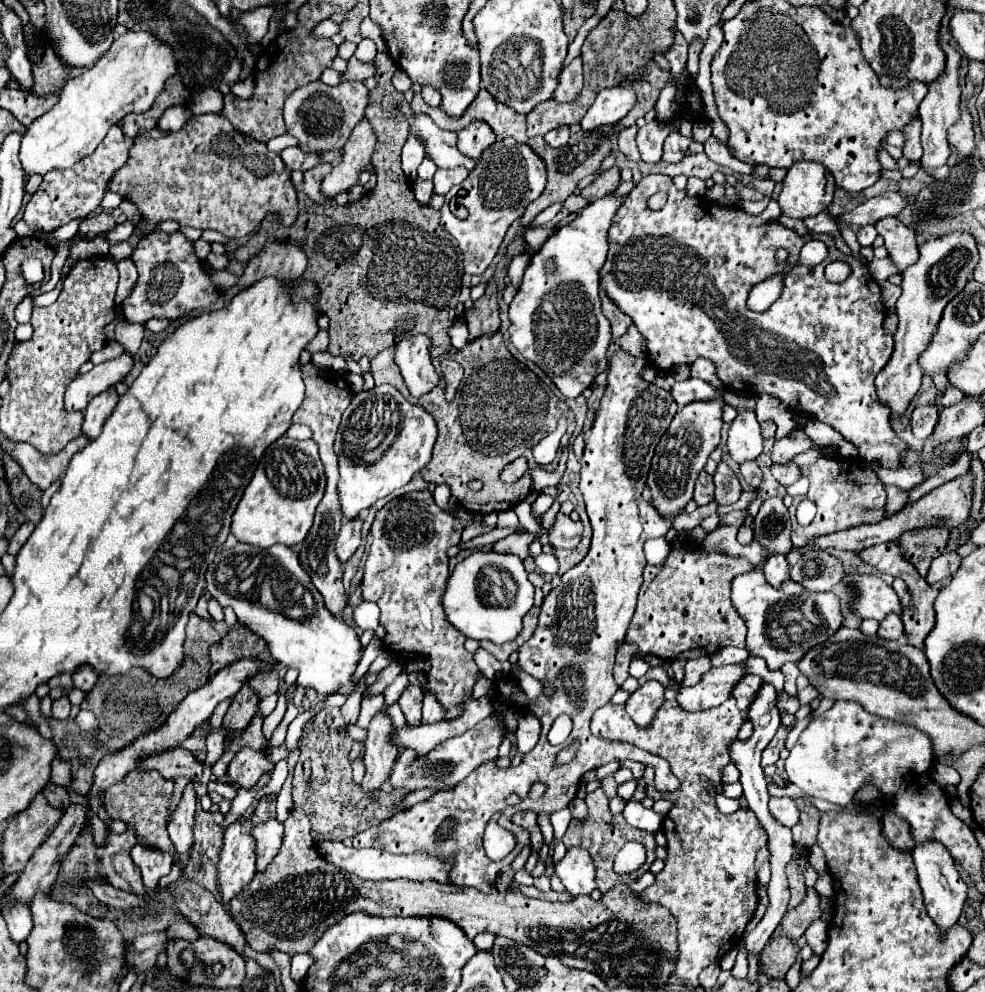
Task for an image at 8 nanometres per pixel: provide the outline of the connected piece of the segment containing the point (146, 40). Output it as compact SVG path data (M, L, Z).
M128 31L118 37L108 53L92 69L70 79L62 87L58 103L34 127L28 127L20 147L24 175L46 175L52 169L68 169L90 155L112 125L118 125L128 113L148 111L172 73L176 73L174 49L166 47L160 39L144 31Z

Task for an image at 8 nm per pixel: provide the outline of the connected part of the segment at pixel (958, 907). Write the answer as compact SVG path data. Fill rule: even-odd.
M926 843L926 847L916 847L912 857L914 857L916 871L918 871L918 883L924 891L926 911L938 925L940 933L946 933L952 925L958 923L958 917L966 901L966 883L962 881L950 855L946 855L946 849L938 847L938 843Z

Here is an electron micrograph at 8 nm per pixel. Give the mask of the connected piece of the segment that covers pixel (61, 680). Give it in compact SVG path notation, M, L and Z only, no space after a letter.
M58 675L58 677L54 677L52 681L50 681L50 689L54 689L54 687L62 687L62 691L64 691L64 695L68 695L70 691L72 691L72 675Z

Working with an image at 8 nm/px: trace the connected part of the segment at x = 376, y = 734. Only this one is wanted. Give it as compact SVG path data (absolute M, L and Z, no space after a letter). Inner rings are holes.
M380 713L370 721L368 737L366 737L366 755L364 755L366 775L362 779L362 789L366 795L380 791L382 783L392 773L394 761L398 757L396 745L388 741L392 727L394 725L386 713Z

